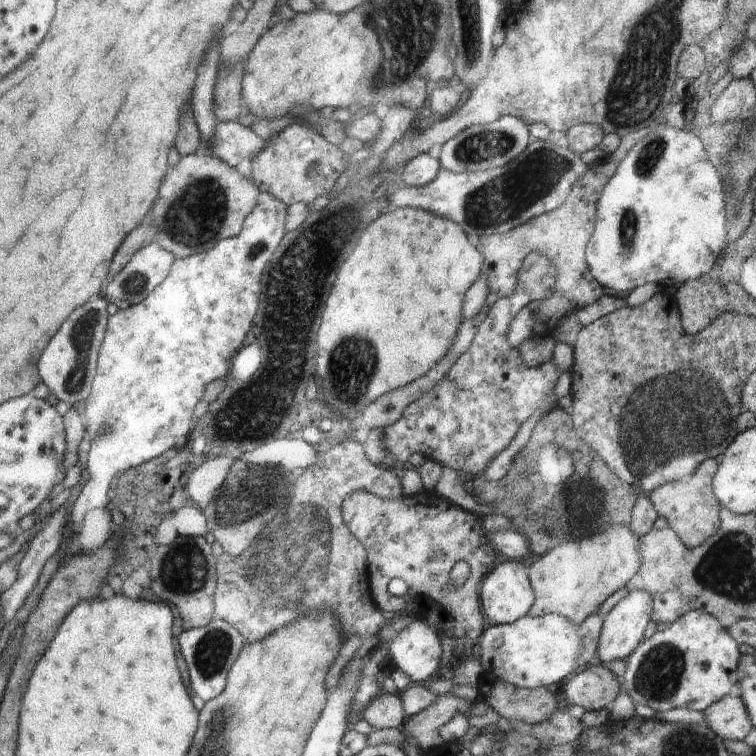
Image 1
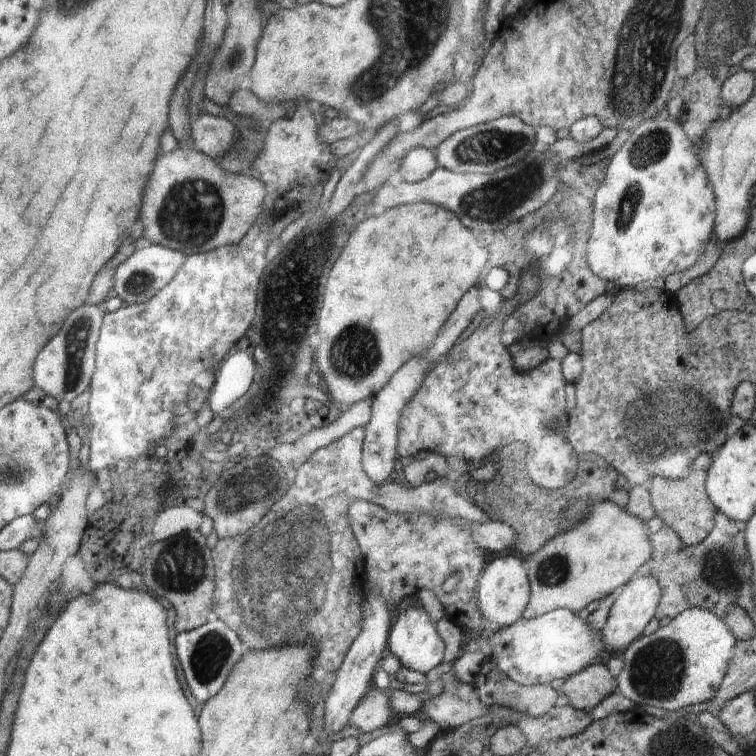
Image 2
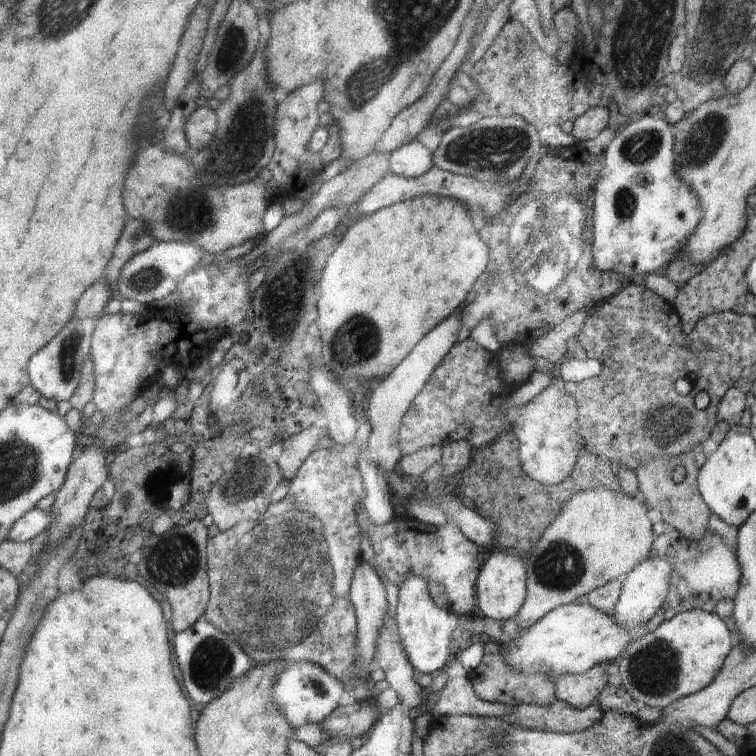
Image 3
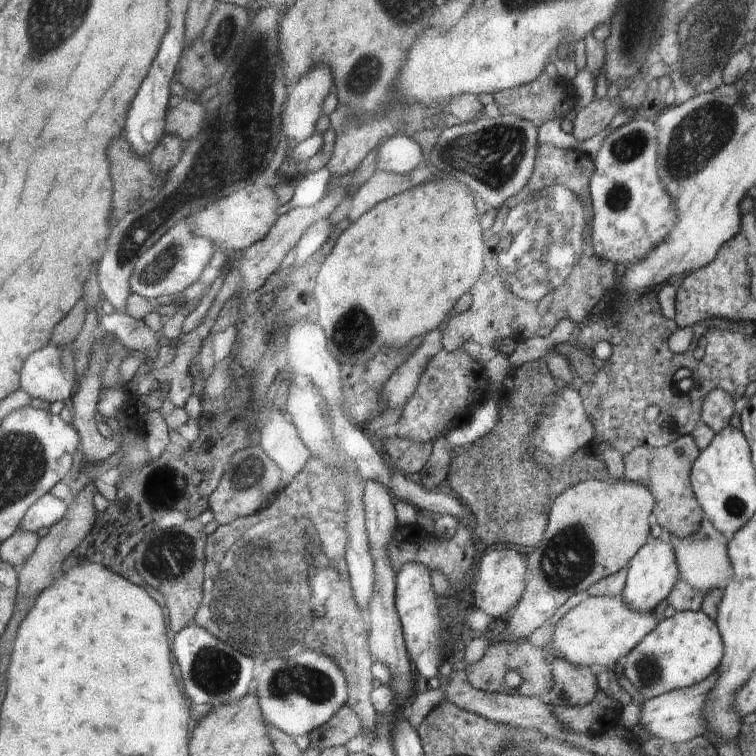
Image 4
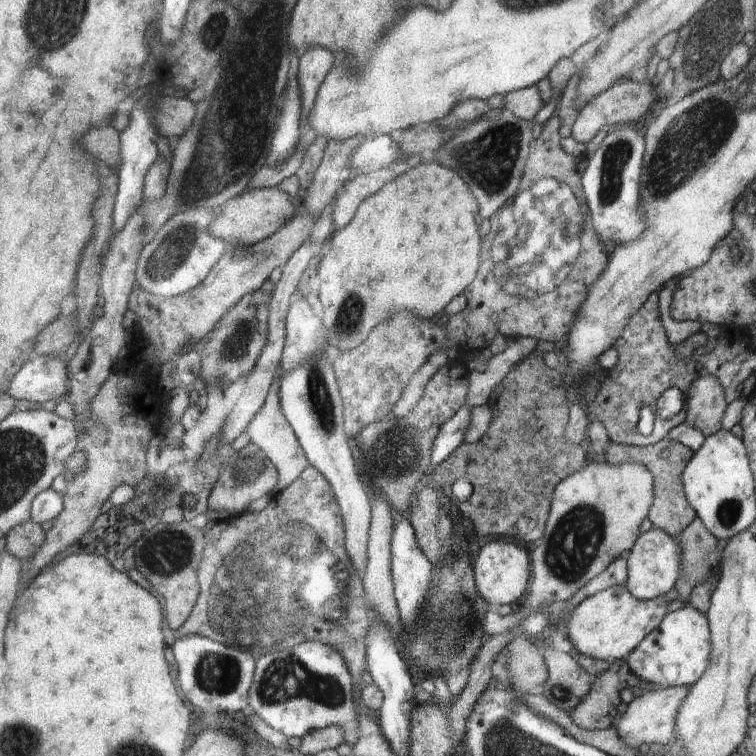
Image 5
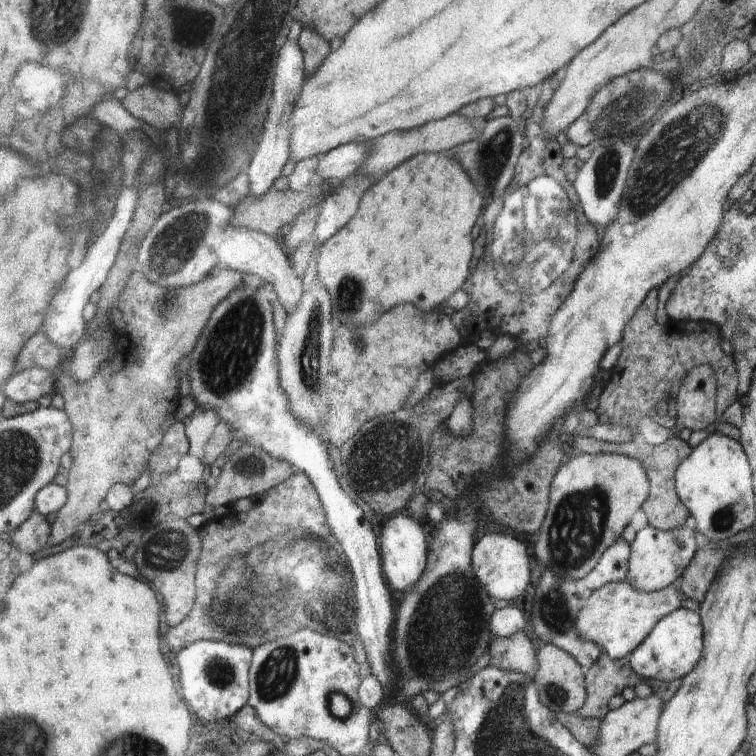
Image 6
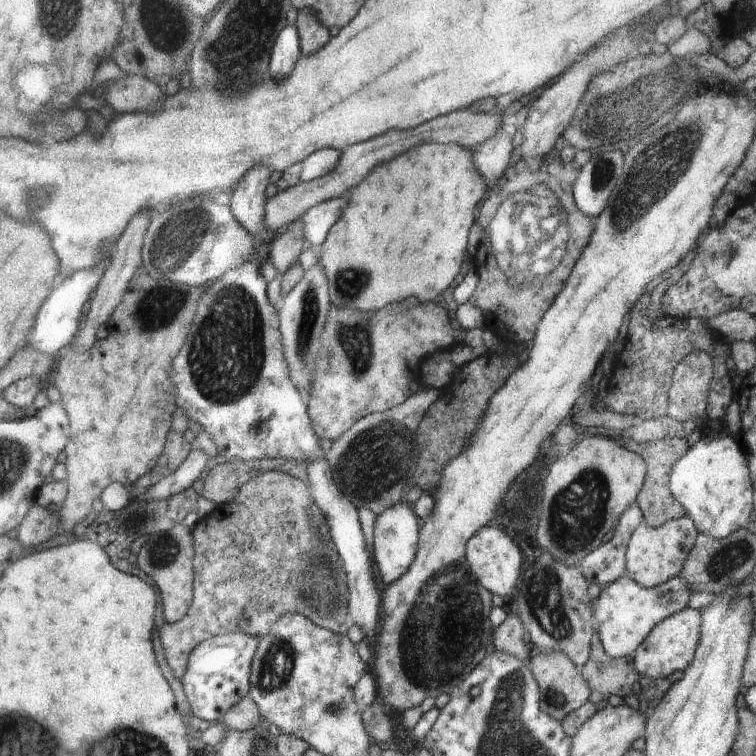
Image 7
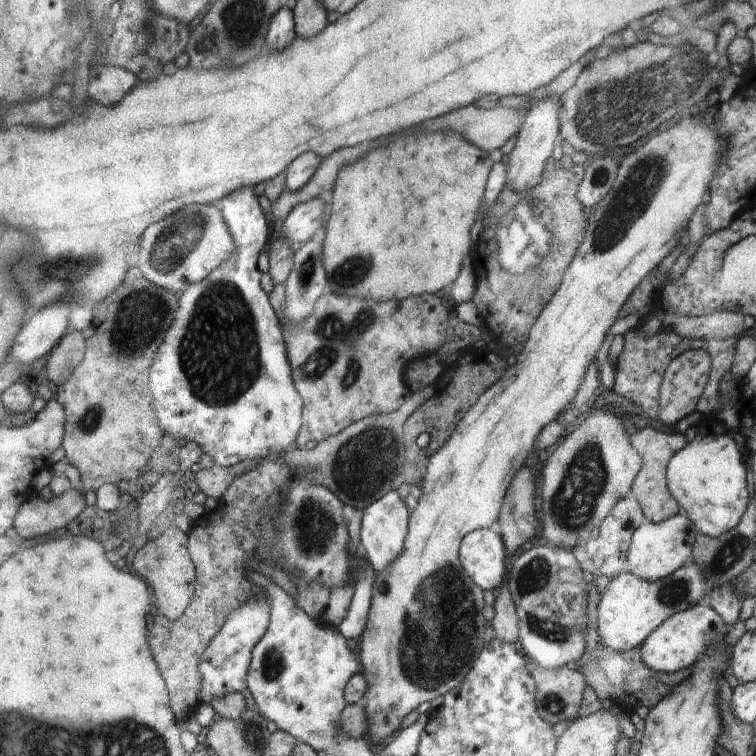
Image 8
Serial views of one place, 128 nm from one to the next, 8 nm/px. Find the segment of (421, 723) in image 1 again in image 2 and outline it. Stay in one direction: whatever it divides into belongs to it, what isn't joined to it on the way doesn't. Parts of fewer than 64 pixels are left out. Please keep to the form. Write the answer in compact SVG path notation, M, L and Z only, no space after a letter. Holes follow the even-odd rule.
M452 672L442 676L444 690L438 696L430 698L423 703L421 716L433 720L442 729L453 729L471 720L479 718L486 713L485 707L480 702L477 690L470 682L457 679Z

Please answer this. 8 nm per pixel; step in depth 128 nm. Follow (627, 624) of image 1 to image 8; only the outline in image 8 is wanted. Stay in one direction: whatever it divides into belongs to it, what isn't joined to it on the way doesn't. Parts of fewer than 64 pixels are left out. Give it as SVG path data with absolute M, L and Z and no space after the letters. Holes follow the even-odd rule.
M682 512L659 523L645 520L632 533L625 558L625 571L648 582L670 576L691 560L698 534L694 523Z

